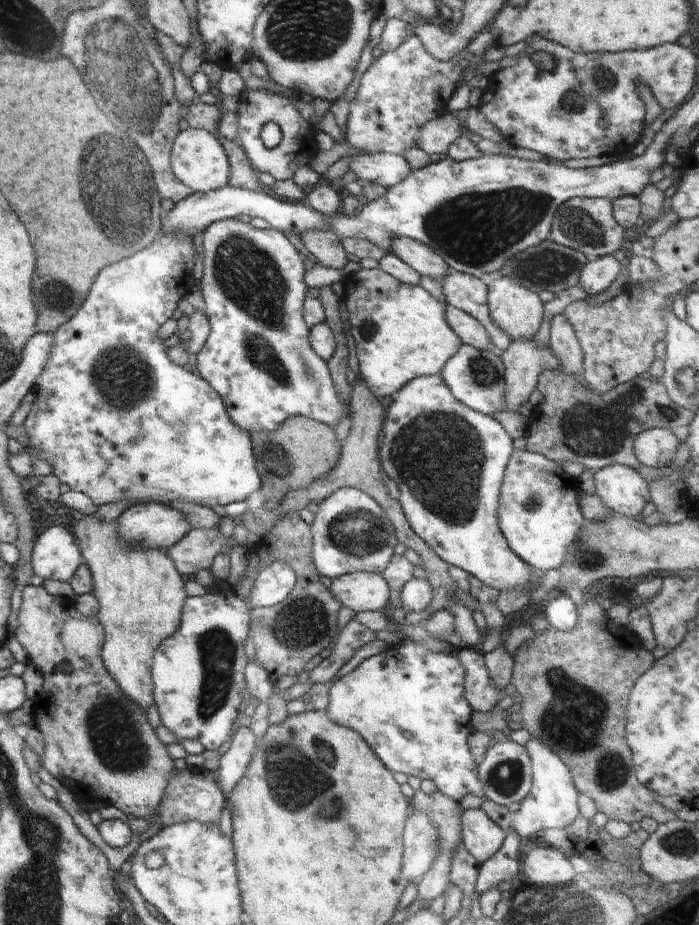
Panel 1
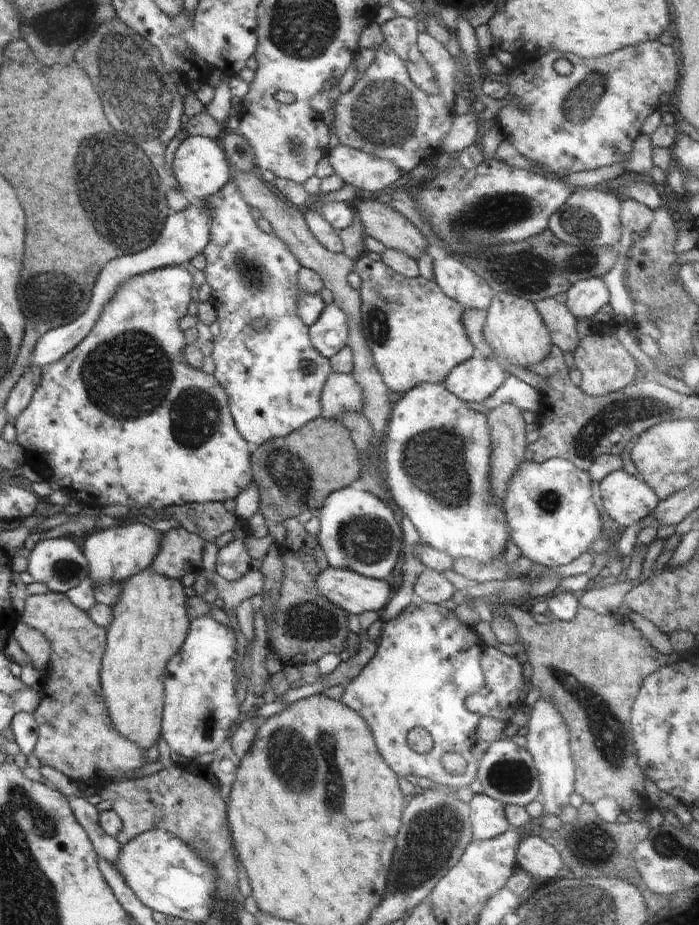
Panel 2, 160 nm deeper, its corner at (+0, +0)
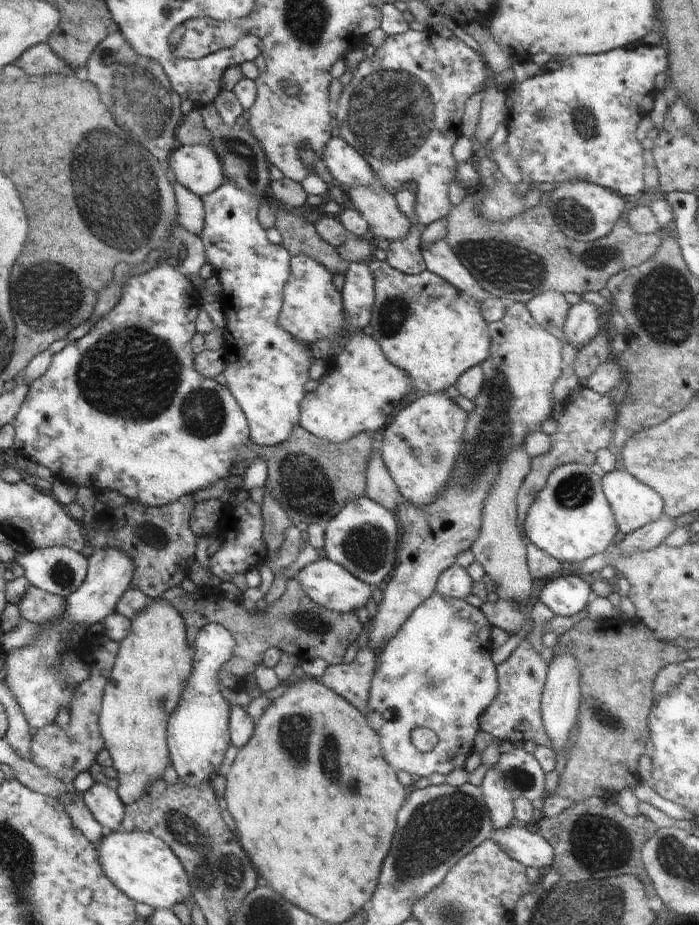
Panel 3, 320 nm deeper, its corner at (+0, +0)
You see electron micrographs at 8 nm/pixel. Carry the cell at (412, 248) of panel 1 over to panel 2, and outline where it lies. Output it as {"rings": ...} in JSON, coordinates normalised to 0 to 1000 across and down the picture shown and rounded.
{"rings":[[[514,215],[509,231],[524,255],[542,259],[554,269],[574,270],[598,281],[614,262],[602,249],[577,231],[539,215]]]}

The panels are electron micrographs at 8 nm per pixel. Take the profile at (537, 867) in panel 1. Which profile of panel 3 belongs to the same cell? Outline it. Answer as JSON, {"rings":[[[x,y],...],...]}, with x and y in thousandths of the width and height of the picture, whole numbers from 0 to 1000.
{"rings":[[[735,890],[724,895],[707,897],[704,906],[730,928],[751,937],[770,938],[780,944],[790,932],[793,920],[783,907],[755,898],[747,891]]]}

